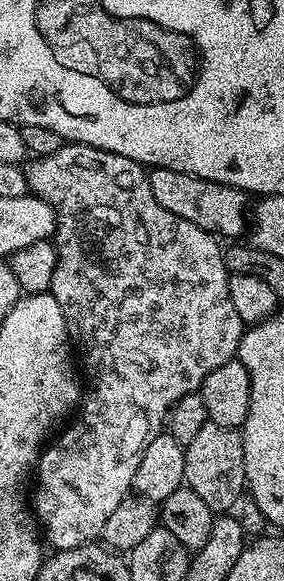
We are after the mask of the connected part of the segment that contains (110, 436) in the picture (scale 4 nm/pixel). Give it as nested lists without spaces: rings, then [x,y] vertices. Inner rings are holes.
[[[79,142],[62,144],[55,152],[34,157],[32,161],[23,170],[28,193],[34,198],[42,198],[57,214],[57,228],[51,239],[53,247],[57,249],[57,263],[55,276],[51,276],[48,293],[53,294],[55,300],[59,300],[59,308],[63,308],[65,327],[69,330],[72,345],[79,355],[80,365],[81,362],[85,365],[83,378],[87,383],[83,390],[83,401],[79,406],[81,415],[61,435],[60,433],[56,435],[58,438],[54,446],[49,444],[42,449],[35,471],[37,491],[34,494],[32,491],[31,494],[31,506],[43,531],[44,541],[48,545],[50,542],[54,551],[59,551],[88,546],[100,539],[103,524],[107,524],[107,516],[111,516],[111,512],[115,512],[115,508],[119,508],[119,504],[123,504],[123,500],[130,497],[135,471],[139,469],[139,460],[143,460],[143,452],[147,444],[151,444],[151,440],[155,440],[155,436],[162,433],[169,416],[169,409],[183,396],[198,393],[203,380],[211,372],[215,372],[219,364],[227,364],[236,359],[243,324],[239,320],[239,312],[235,312],[235,308],[231,305],[230,273],[225,269],[222,243],[214,235],[199,228],[199,224],[191,224],[191,220],[183,220],[183,216],[175,216],[175,212],[167,212],[167,208],[163,208],[159,200],[155,200],[155,192],[151,192],[146,167],[140,162],[94,146],[82,146]]]

